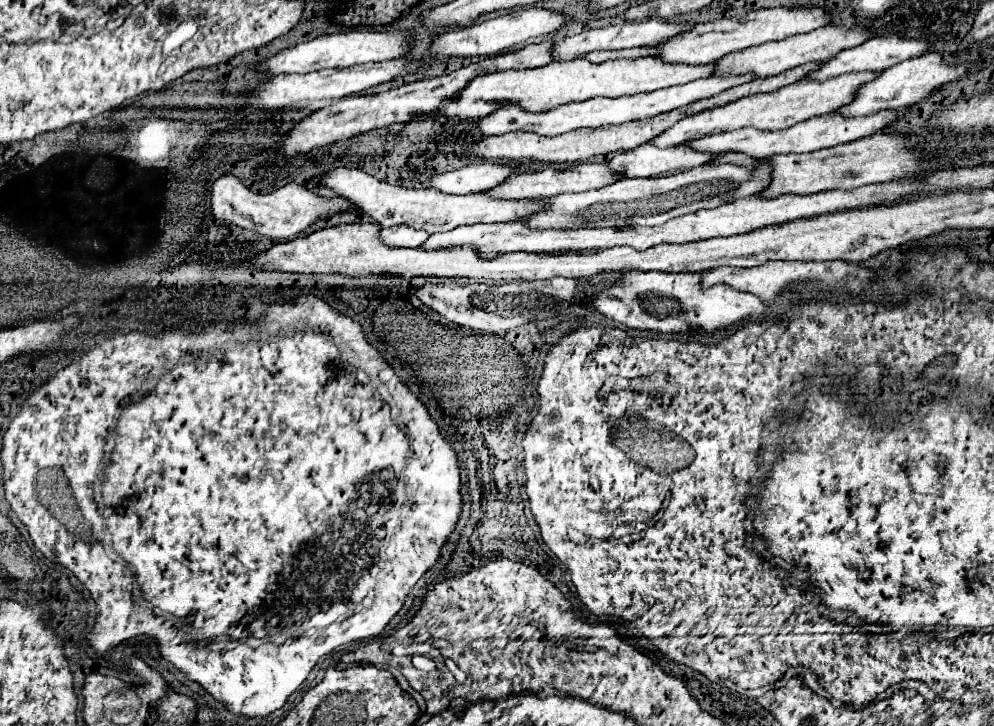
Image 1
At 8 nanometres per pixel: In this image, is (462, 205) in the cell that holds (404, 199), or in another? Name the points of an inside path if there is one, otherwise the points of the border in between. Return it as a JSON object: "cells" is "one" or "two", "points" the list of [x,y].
{"cells":"one","points":[[433,200]]}

